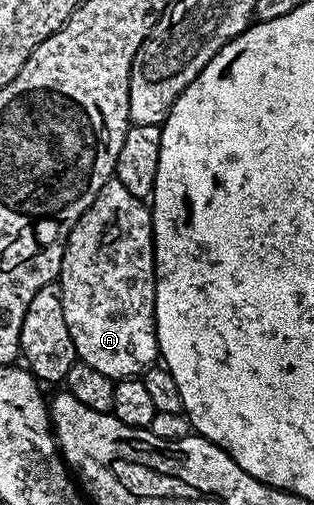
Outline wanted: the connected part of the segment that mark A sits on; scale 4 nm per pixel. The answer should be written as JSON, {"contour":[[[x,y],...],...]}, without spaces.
{"contour":[[[113,177],[102,187],[93,205],[69,233],[57,282],[65,309],[65,325],[69,325],[69,337],[73,337],[78,362],[93,365],[93,369],[105,373],[105,377],[118,381],[142,376],[160,358],[155,332],[153,211],[144,200],[133,197],[119,179]]]}

